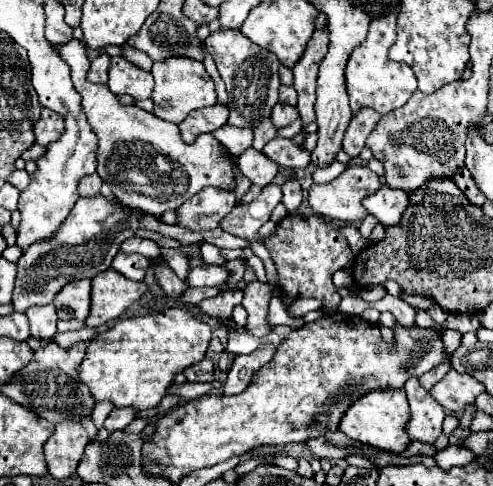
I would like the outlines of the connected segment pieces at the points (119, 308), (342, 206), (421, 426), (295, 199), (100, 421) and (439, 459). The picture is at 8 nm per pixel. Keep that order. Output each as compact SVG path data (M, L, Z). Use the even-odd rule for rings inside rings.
M112 269L96 275L92 279L92 311L86 325L98 327L118 319L146 291L148 285L144 281L124 279L124 275Z
M350 165L334 181L324 183L324 185L312 185L308 191L308 201L316 215L338 219L344 223L354 223L368 217L368 211L364 209L362 199L376 193L378 189L380 189L380 177L376 173L372 173L366 165Z
M410 377L404 389L408 395L408 405L410 405L410 421L406 423L406 435L412 441L434 443L442 435L444 409L420 385L418 377Z
M288 179L284 185L282 185L282 203L286 205L288 213L298 213L300 209L300 203L302 203L302 189L300 189L300 183L298 179Z
M102 401L95 405L91 416L98 430L103 427L104 421L113 409L114 405L110 401Z
M448 445L444 451L438 451L434 455L436 463L440 469L452 469L452 467L464 467L470 461L476 459L476 455L466 449L466 447L458 447L458 445Z

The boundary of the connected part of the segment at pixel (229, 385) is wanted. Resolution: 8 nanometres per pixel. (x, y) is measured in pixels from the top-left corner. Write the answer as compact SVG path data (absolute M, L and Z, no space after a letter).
M270 344L256 349L250 355L234 355L228 379L224 383L224 393L226 395L242 393L248 387L248 379L252 379L256 371L270 362L276 349L276 345Z

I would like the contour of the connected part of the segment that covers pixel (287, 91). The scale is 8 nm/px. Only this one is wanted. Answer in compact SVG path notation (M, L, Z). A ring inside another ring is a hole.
M282 85L280 87L280 103L288 103L288 105L296 105L298 95L296 89L292 85Z

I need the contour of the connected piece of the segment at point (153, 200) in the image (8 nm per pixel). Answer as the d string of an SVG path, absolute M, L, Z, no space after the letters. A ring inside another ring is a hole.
M72 39L52 47L70 65L72 83L82 97L84 115L98 137L98 175L112 187L122 205L160 215L164 211L178 209L202 187L212 185L220 189L234 189L232 161L222 153L220 143L210 133L198 135L190 145L184 143L176 123L164 121L136 105L120 105L118 97L108 89L108 85L88 81L86 73L90 59L82 41Z

